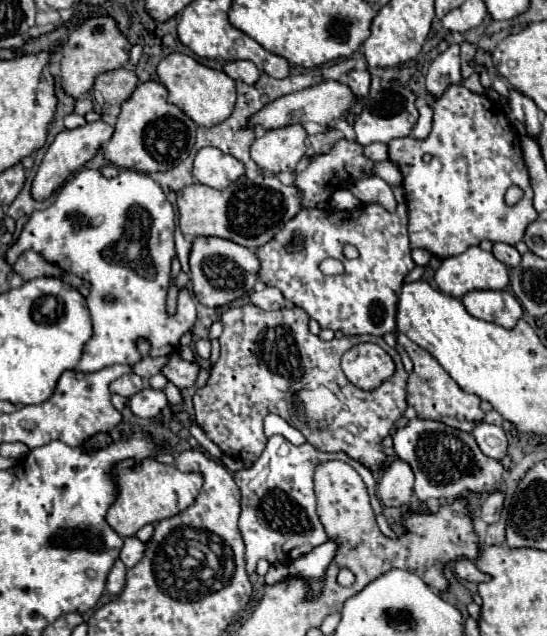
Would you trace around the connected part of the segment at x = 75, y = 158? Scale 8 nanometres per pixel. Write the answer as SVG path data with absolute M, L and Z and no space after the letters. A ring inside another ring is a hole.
M99 119L95 123L85 123L83 127L77 127L77 129L71 129L71 131L61 131L55 141L51 143L51 147L47 149L39 169L37 169L37 175L33 179L33 189L31 189L31 195L41 201L41 199L47 199L55 189L59 189L69 175L73 175L75 171L79 171L95 153L97 149L101 147L101 143L105 143L111 135L113 135L113 125L109 125L107 121Z

